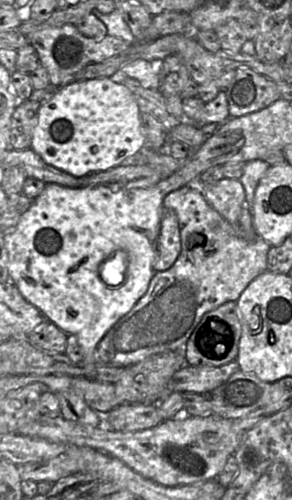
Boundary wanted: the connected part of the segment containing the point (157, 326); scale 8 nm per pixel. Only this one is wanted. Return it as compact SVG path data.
M197 186L169 192L164 197L163 207L174 211L178 218L181 252L169 269L155 272L145 295L100 340L95 350L96 364L128 367L164 352L182 351L184 355L185 344L203 315L228 301L237 301L249 283L267 270L267 253L271 246L260 236L254 240L244 238L239 225L226 221L206 201Z

